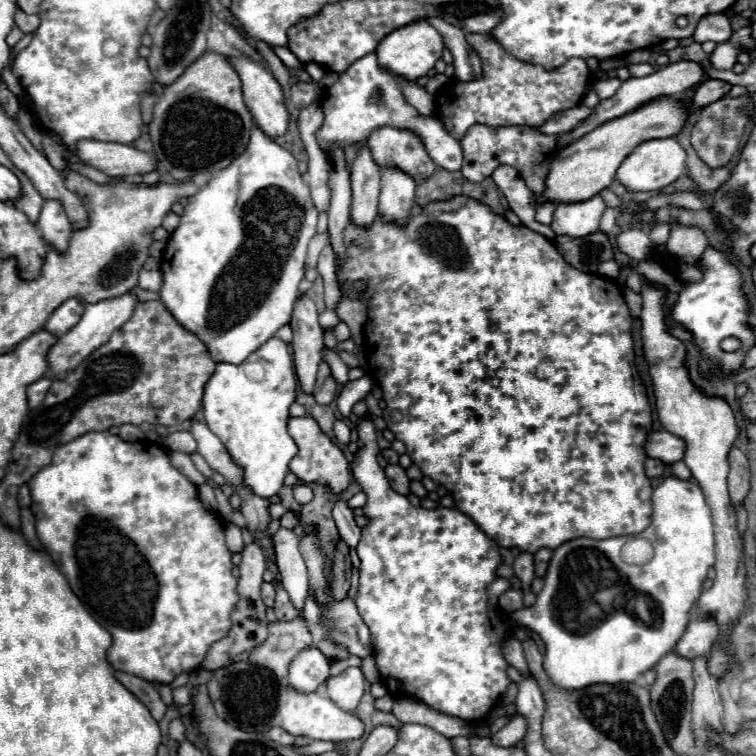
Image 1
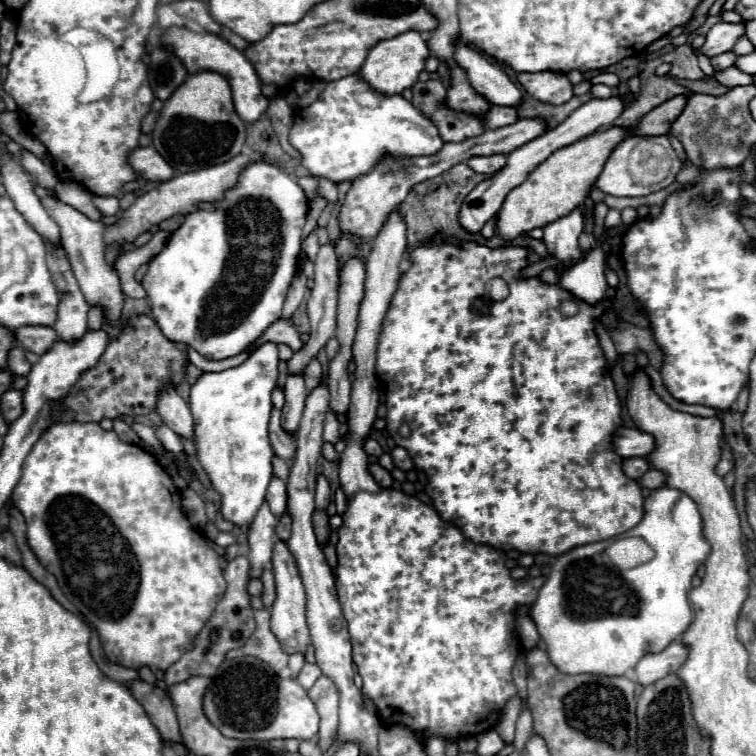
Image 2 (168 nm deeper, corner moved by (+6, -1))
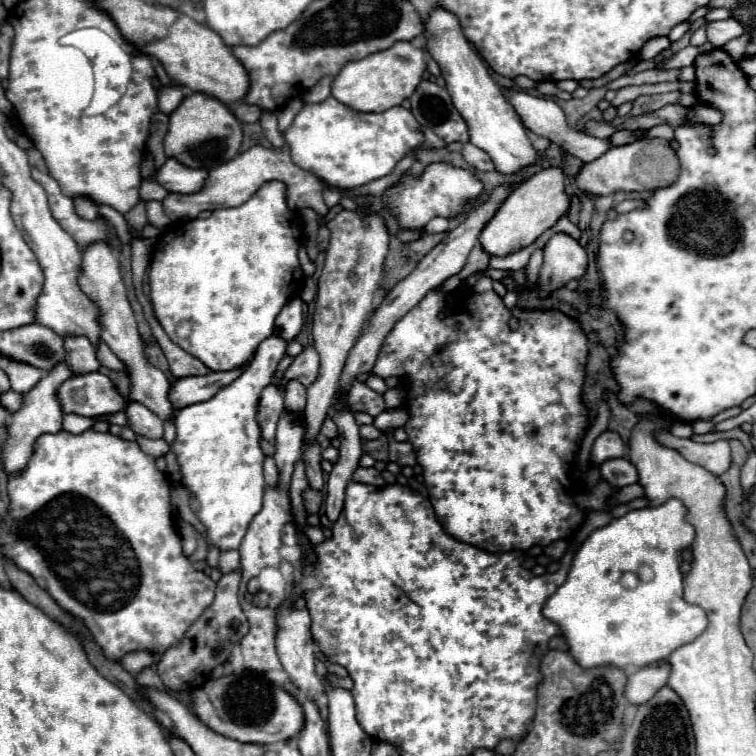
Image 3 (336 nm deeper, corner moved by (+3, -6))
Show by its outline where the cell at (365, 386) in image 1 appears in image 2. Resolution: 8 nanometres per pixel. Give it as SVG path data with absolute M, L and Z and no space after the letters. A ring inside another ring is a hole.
M329 411L329 413L327 413L323 439L325 439L325 441L329 441L329 443L337 443L337 441L339 441L339 423L337 423L337 417L335 417L335 413L333 413L333 411Z

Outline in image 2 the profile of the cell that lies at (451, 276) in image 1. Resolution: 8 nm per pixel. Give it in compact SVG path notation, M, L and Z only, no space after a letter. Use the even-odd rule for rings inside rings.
M423 243L415 249L409 249L409 257L413 259L411 269L401 277L399 287L393 295L391 307L383 321L379 347L377 347L377 377L387 385L387 431L395 439L399 447L405 447L415 467L425 471L427 475L427 495L433 501L439 517L457 525L465 537L477 541L481 545L491 545L501 551L517 549L521 553L549 553L561 555L569 549L593 541L611 539L633 529L643 517L643 495L637 481L629 479L621 469L621 457L615 453L611 437L621 427L621 403L615 393L615 385L611 377L605 373L605 357L599 345L599 339L593 331L593 319L599 317L609 303L603 301L597 307L589 307L587 303L577 299L579 311L573 317L565 317L561 309L561 301L573 299L573 295L559 285L547 285L539 277L519 279L519 271L529 263L529 249L523 247L503 247L489 249L475 243L465 243L465 247L457 249L453 245L429 245ZM493 277L503 277L509 285L509 297L503 301L493 301L485 289L485 285ZM401 425L409 425L409 437L399 435Z

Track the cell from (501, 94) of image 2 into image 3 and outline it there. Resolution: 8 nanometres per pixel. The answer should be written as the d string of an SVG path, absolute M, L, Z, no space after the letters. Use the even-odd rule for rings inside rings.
M508 90L506 100L514 106L514 110L516 110L516 114L520 116L522 124L524 124L530 132L534 132L534 134L538 134L538 136L542 136L542 138L552 140L554 144L562 146L562 150L570 152L572 156L578 156L578 158L584 160L584 162L592 162L592 160L596 160L598 156L602 156L606 150L612 148L612 142L610 142L608 138L594 138L594 136L582 134L582 132L578 132L578 130L574 130L574 128L568 128L562 108L560 108L554 100L550 100L550 98L530 96L530 94L520 92L520 90Z

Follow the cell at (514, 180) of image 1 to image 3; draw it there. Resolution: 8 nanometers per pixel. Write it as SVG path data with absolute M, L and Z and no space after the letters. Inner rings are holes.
M470 142L464 146L462 156L476 172L492 172L494 170L494 162L490 160L490 156L484 150L480 150L474 144L470 144Z

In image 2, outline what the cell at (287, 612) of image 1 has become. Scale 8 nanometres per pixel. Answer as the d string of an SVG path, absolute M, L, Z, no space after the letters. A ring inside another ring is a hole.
M267 567L261 575L261 581L263 581L263 595L261 595L261 601L263 605L269 609L275 601L275 579L273 579L273 571Z

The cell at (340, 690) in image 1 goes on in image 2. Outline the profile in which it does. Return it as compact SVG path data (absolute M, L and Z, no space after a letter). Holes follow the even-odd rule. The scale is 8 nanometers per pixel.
M319 677L315 685L307 691L311 701L317 707L317 713L321 717L319 721L319 733L317 743L325 751L333 743L335 731L337 731L337 705L339 705L339 693L337 687L329 677Z

